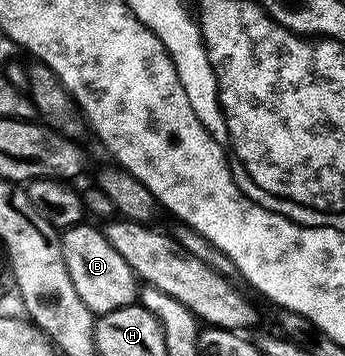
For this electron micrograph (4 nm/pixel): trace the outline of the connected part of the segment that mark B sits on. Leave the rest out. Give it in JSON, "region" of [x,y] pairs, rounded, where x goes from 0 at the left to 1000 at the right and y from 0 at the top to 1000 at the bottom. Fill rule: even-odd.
{"region":[[[232,626],[180,646],[177,654],[177,705],[188,716],[188,750],[200,750],[200,784],[212,784],[212,806],[223,829],[235,829],[235,851],[258,862],[270,882],[313,879],[339,874],[339,862],[388,857],[397,846],[397,781],[391,764],[351,728],[351,713],[316,685],[316,671],[304,671],[296,640]]]}

